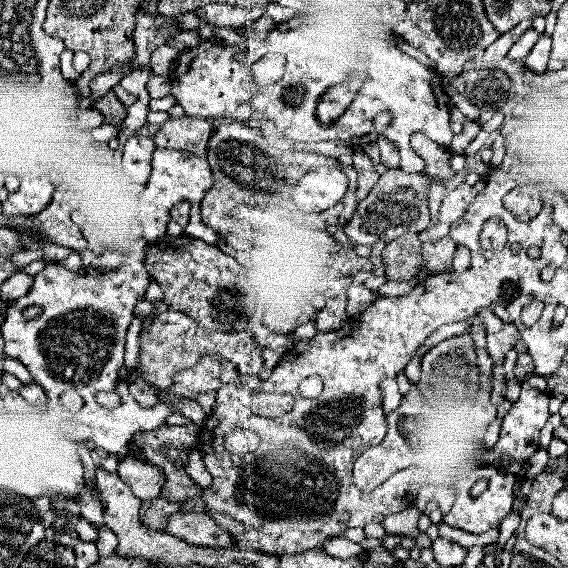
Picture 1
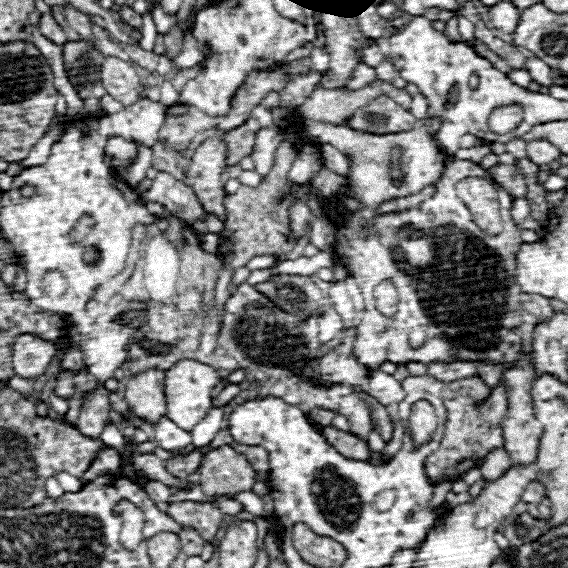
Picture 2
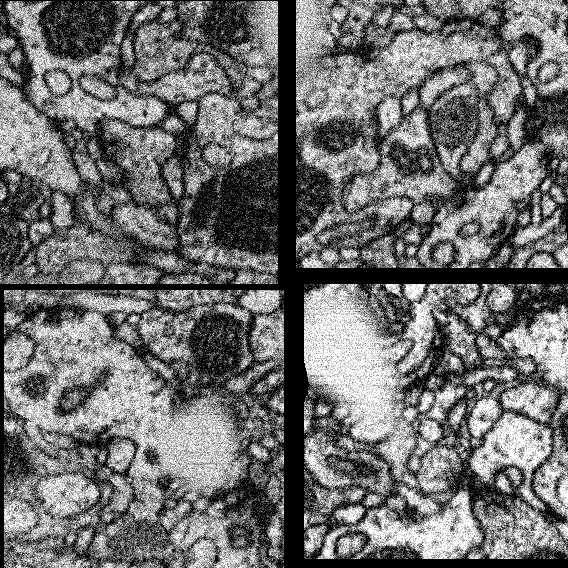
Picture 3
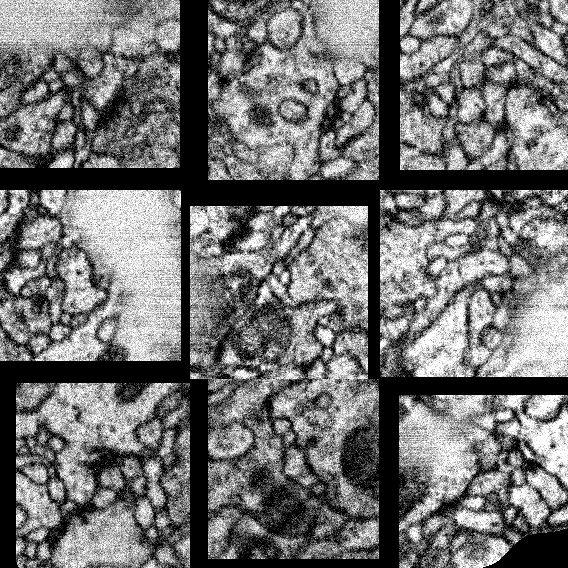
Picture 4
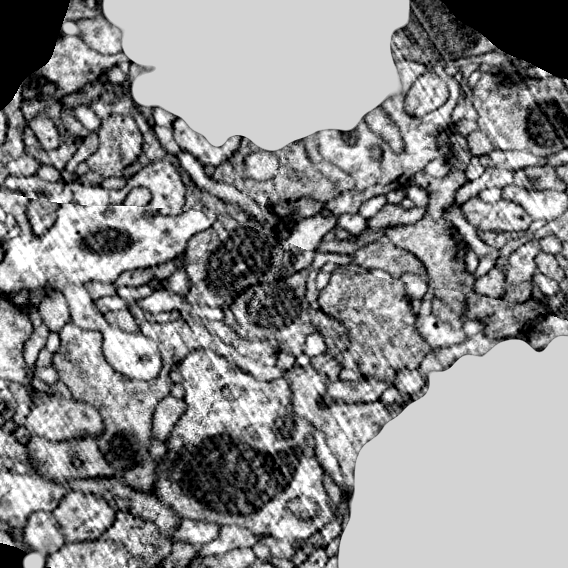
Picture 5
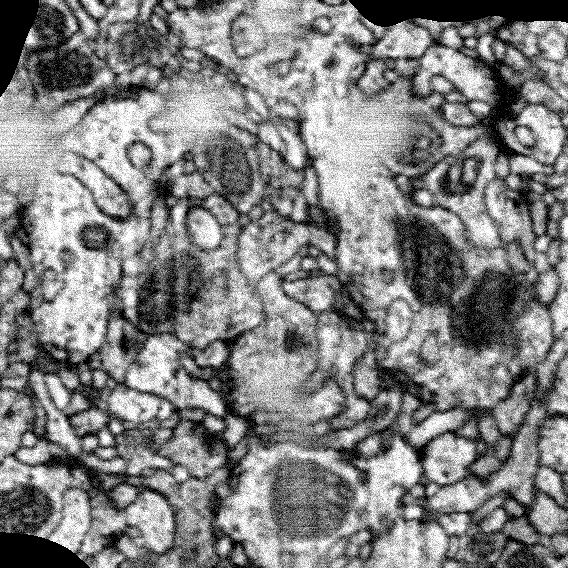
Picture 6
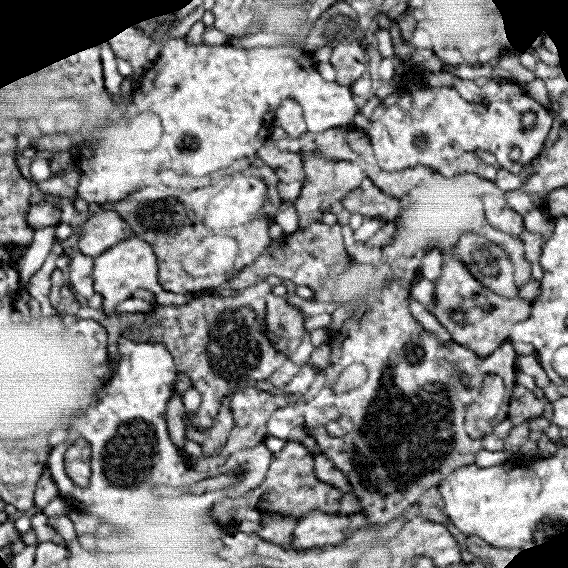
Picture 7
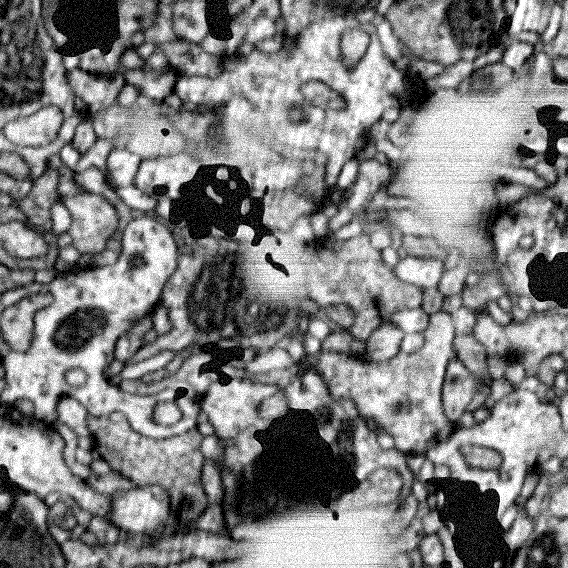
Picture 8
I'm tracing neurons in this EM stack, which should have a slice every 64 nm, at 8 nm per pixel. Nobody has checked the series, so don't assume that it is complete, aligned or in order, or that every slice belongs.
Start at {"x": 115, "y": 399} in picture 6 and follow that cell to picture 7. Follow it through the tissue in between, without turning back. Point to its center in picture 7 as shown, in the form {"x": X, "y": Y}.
{"x": 81, "y": 267}

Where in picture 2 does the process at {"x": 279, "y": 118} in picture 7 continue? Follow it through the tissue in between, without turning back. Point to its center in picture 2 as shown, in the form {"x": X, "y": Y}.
{"x": 123, "y": 151}

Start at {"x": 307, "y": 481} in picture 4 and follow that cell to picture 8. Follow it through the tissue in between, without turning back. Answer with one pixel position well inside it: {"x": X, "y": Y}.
{"x": 211, "y": 447}

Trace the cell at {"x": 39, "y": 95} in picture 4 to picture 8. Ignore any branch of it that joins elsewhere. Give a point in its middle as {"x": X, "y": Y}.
{"x": 130, "y": 60}

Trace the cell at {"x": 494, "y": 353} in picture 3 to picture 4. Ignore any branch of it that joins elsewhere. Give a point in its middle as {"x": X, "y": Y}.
{"x": 103, "y": 90}

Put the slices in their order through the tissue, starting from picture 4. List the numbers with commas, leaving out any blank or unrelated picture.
4, 5, 8, 2, 7, 3, 1, 6

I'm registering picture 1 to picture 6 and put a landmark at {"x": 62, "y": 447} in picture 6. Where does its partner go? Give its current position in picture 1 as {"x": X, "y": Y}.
{"x": 83, "y": 95}

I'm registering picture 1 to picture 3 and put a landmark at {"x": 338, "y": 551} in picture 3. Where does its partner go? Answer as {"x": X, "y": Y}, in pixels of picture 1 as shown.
{"x": 21, "y": 322}

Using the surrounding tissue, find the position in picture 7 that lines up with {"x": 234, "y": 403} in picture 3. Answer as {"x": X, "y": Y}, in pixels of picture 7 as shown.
{"x": 337, "y": 11}

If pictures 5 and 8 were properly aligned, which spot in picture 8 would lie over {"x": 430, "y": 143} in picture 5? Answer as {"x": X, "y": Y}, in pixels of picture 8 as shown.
{"x": 375, "y": 91}

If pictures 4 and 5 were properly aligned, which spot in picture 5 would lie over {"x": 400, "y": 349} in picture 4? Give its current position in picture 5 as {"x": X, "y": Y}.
{"x": 337, "y": 416}

